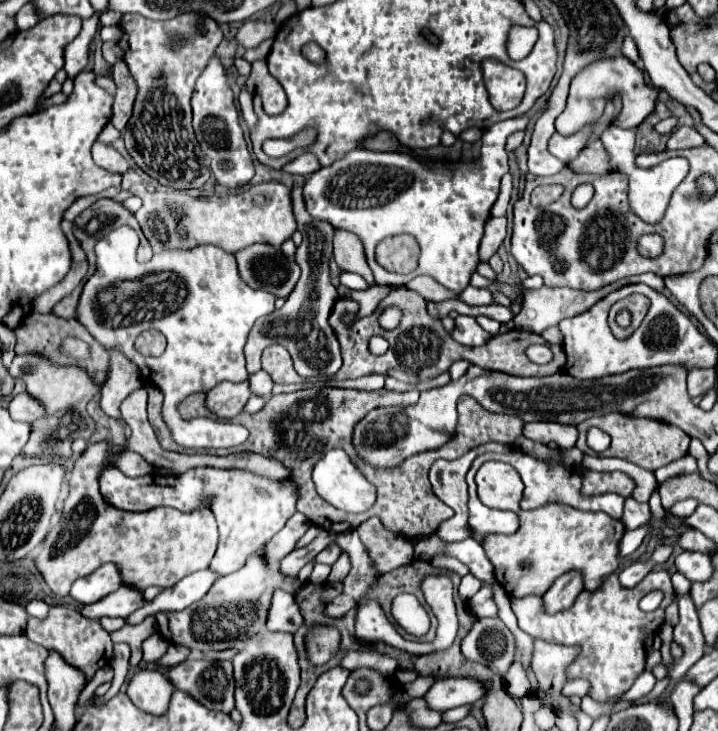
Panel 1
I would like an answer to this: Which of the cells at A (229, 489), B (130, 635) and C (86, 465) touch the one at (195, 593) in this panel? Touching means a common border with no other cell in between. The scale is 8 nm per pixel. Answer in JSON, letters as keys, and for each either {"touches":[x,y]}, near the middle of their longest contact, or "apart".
{"A":{"touches":[215,571]},"B":{"touches":[140,621]},"C":{"touches":[187,576]}}

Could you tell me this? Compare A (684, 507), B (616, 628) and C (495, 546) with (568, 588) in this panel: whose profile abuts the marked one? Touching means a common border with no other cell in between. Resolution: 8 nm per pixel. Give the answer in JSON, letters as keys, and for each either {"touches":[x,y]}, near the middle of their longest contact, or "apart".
{"A":"apart","B":{"touches":[558,611]},"C":{"touches":[562,575]}}

